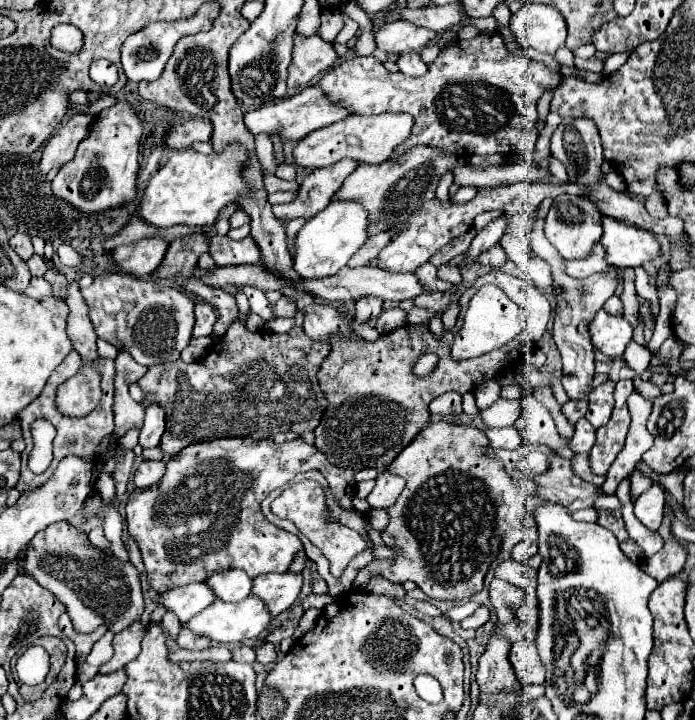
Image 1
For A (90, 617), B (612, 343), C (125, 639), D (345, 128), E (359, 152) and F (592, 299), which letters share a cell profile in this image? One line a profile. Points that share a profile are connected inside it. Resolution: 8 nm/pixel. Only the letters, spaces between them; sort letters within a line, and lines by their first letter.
A
B
C
D E
F

